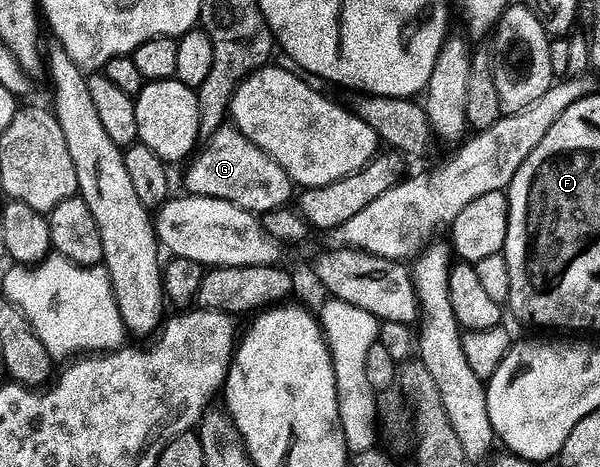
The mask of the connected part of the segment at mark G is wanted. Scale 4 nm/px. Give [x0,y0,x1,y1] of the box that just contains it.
[185,125,294,215]

